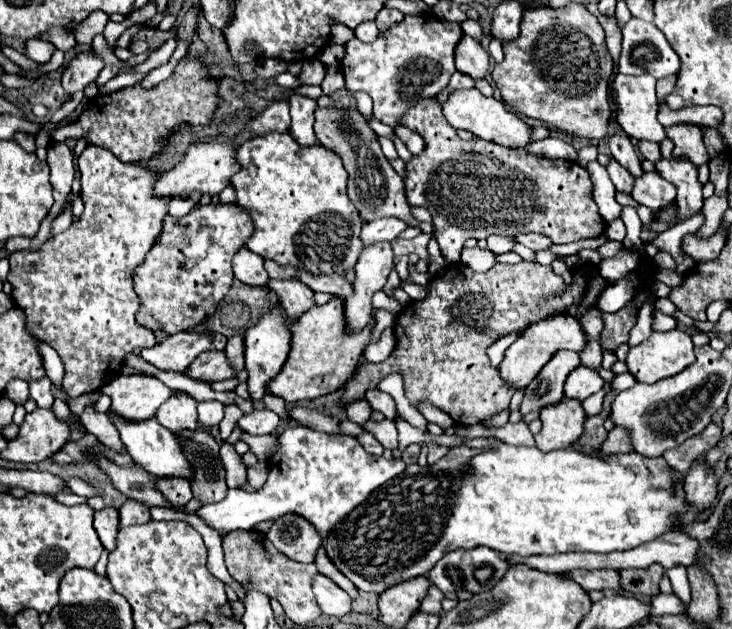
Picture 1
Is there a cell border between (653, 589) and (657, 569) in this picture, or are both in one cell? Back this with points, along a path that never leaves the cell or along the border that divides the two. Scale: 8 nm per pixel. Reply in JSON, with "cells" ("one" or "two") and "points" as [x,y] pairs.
{"cells":"one","points":[[654,579]]}

